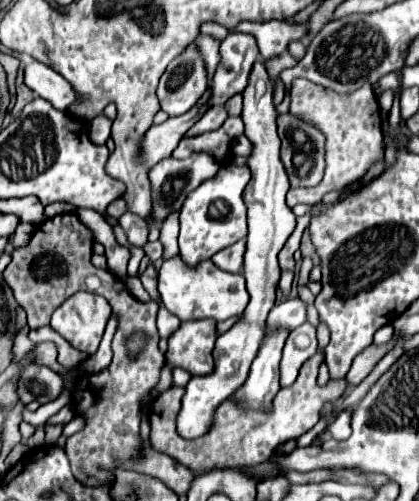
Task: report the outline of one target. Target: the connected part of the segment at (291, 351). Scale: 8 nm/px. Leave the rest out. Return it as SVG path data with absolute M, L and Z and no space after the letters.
M307 321L293 329L287 337L287 343L283 347L283 359L281 359L281 387L293 385L301 365L317 351L317 339L315 339L315 327Z

